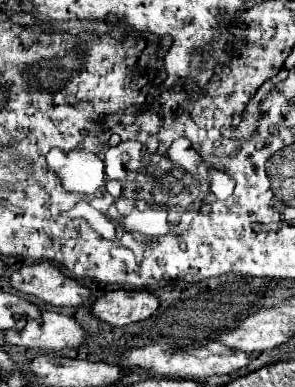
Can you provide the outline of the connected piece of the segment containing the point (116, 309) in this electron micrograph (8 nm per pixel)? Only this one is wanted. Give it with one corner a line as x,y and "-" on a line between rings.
114,290
98,298
92,310
112,326
126,326
150,318
158,310
158,298
148,290

